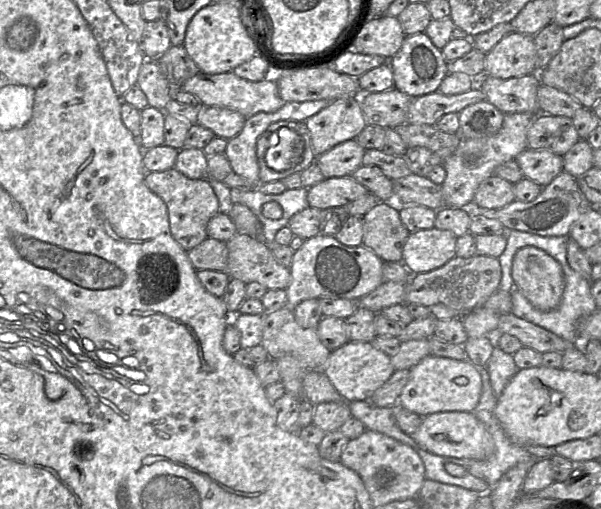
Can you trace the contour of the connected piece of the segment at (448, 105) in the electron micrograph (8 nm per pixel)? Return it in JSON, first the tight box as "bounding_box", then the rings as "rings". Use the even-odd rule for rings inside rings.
{"bounding_box":[407,85,485,125],"rings":[[[476,85],[470,90],[455,95],[439,91],[413,97],[410,101],[407,123],[435,125],[438,119],[448,113],[459,113],[468,105],[485,100],[482,89]]]}

